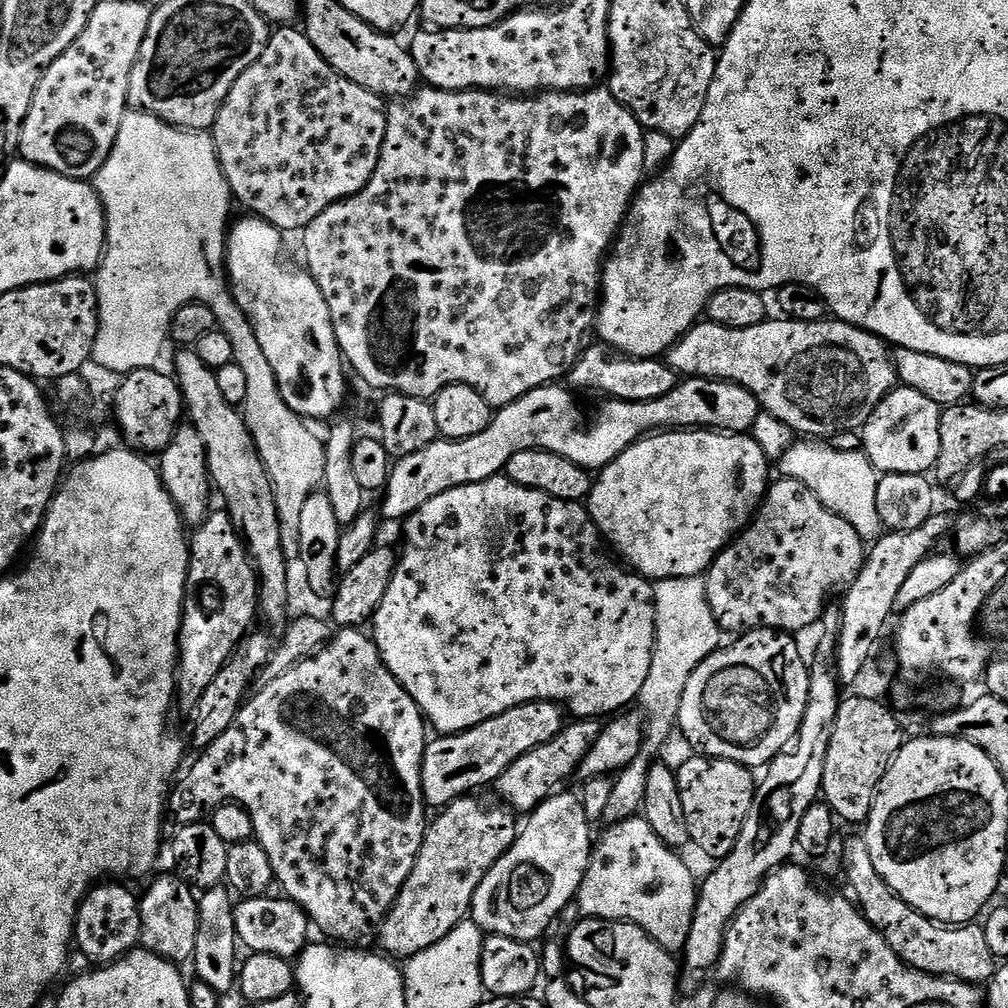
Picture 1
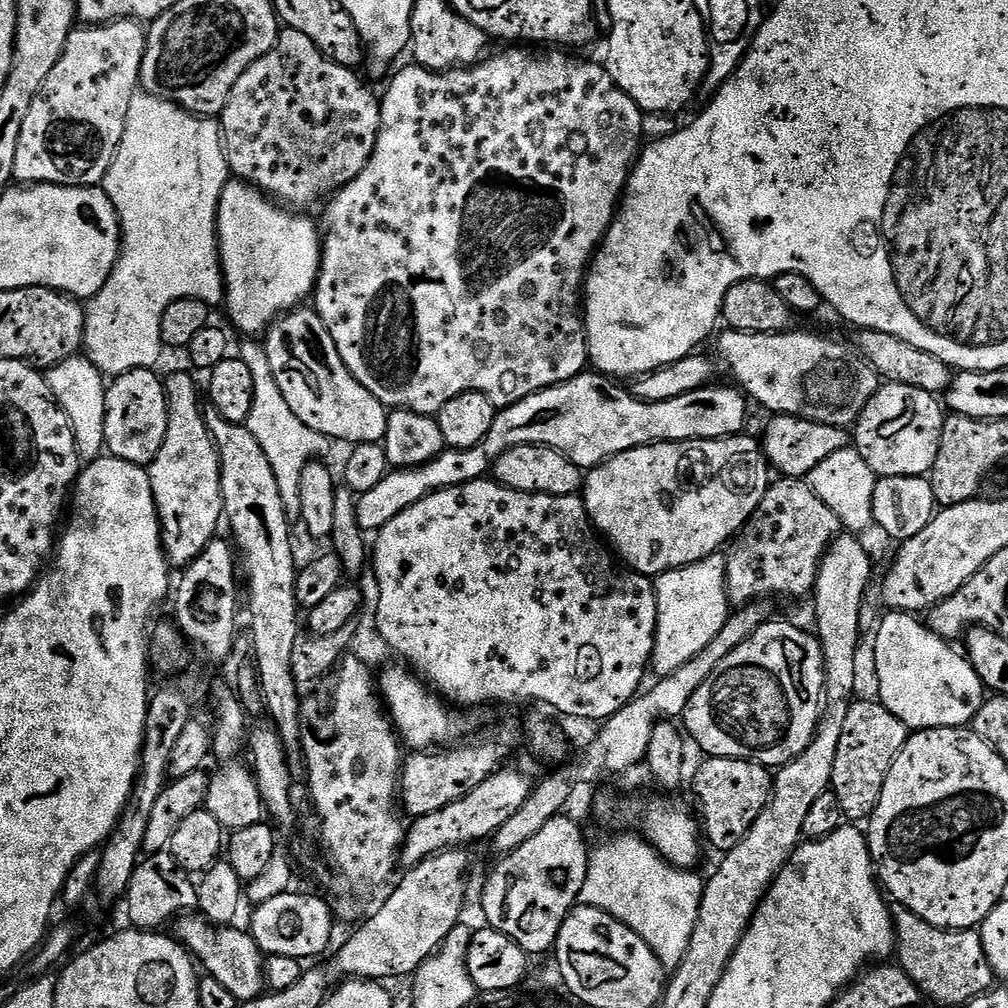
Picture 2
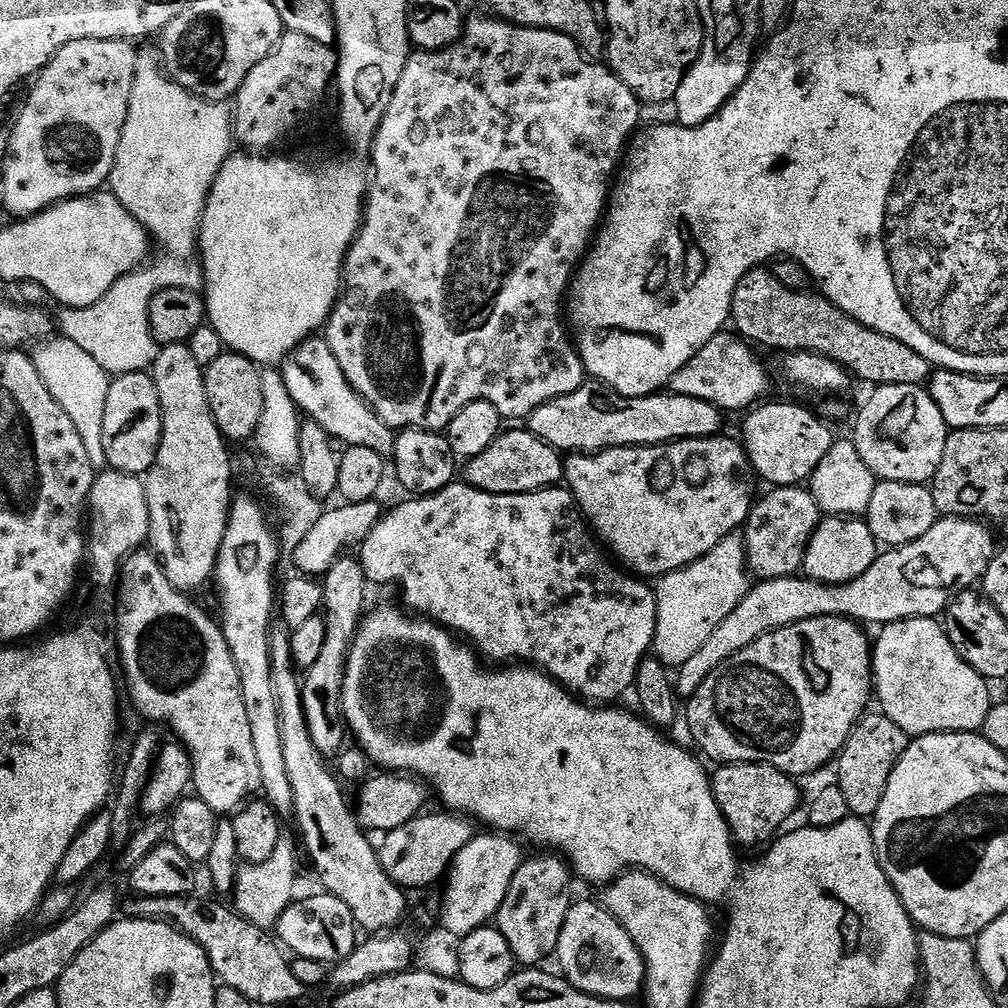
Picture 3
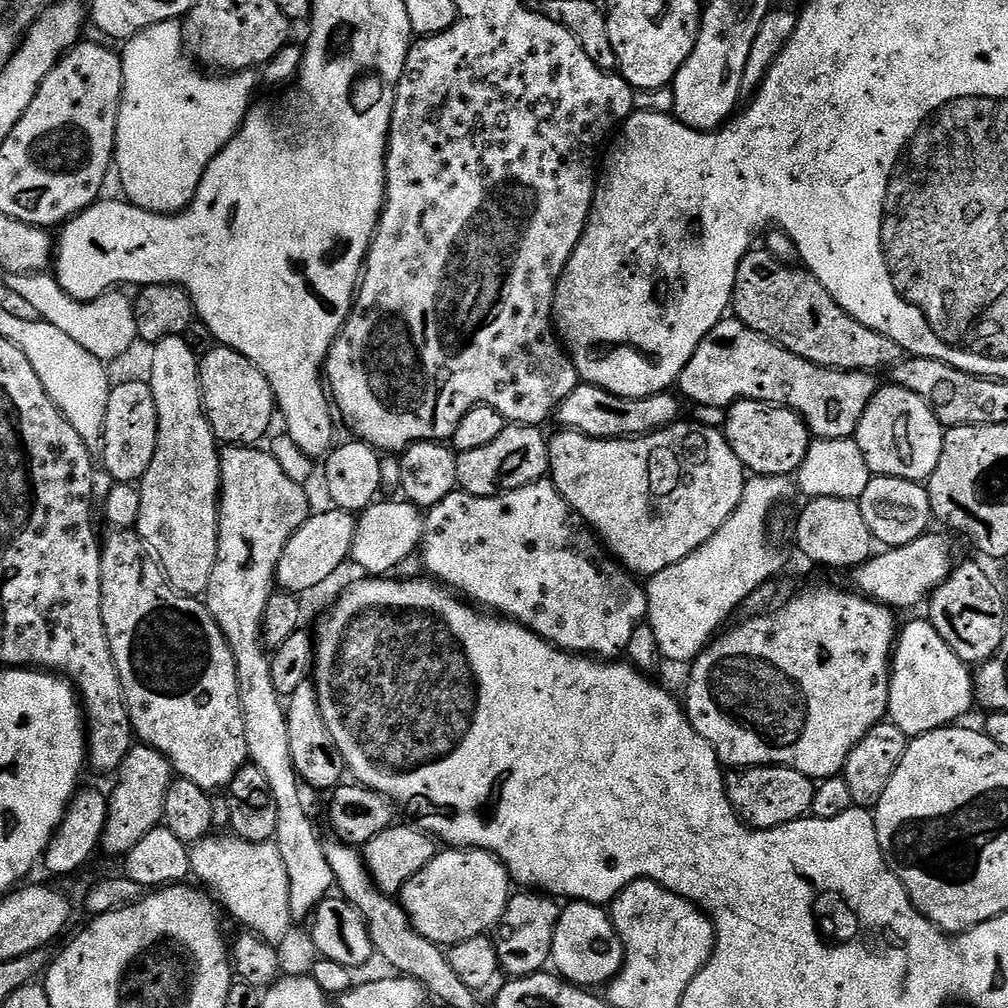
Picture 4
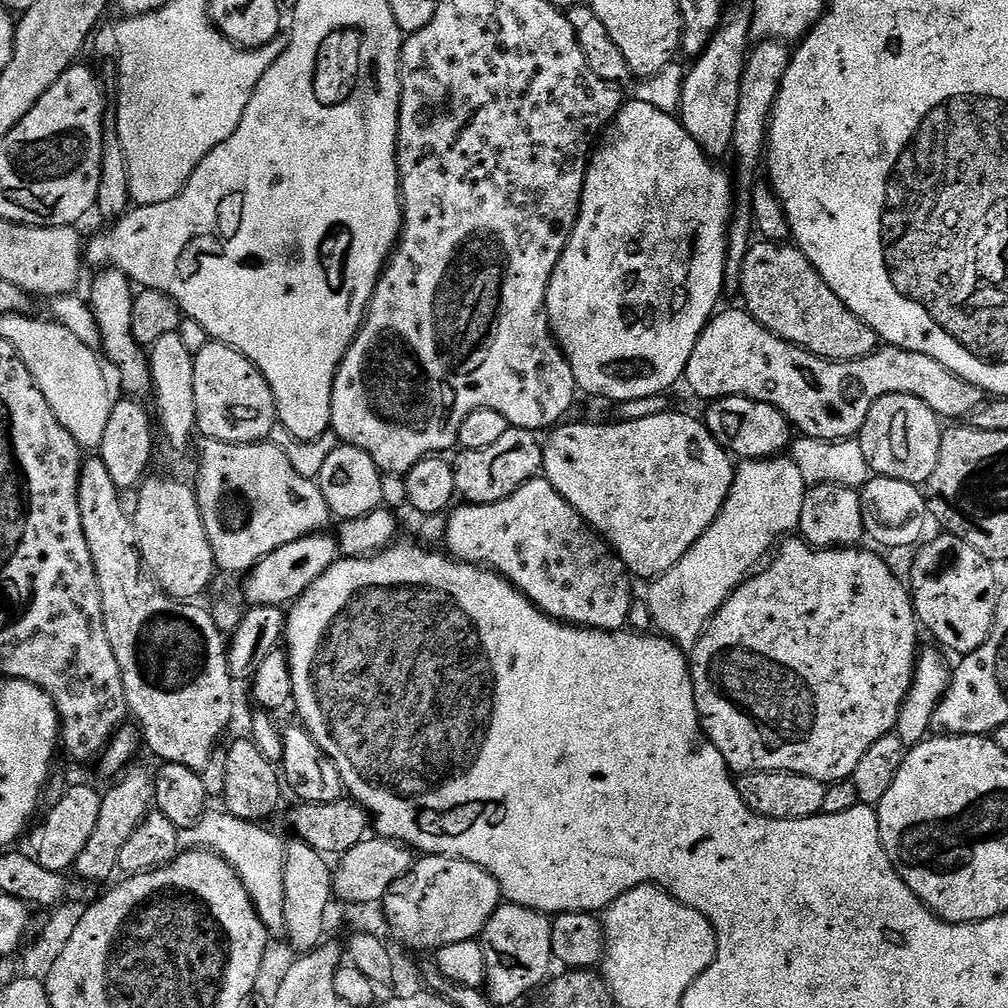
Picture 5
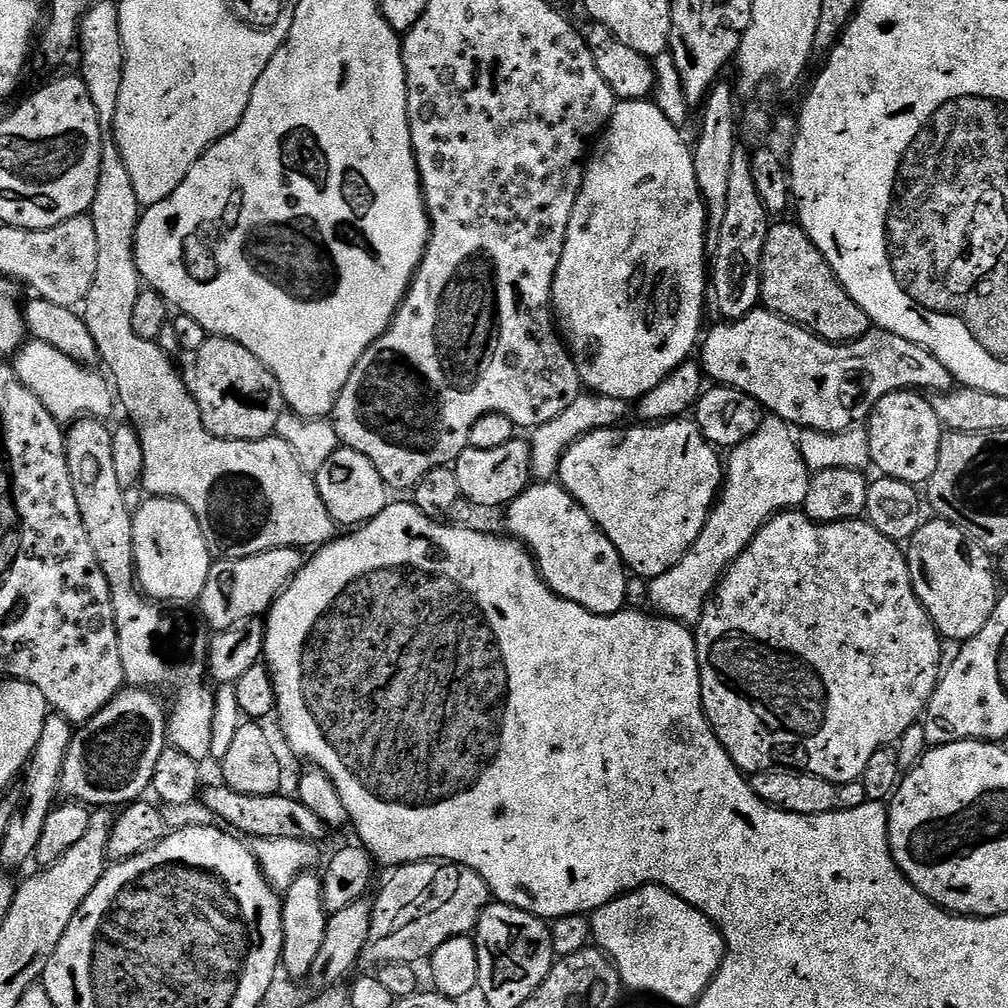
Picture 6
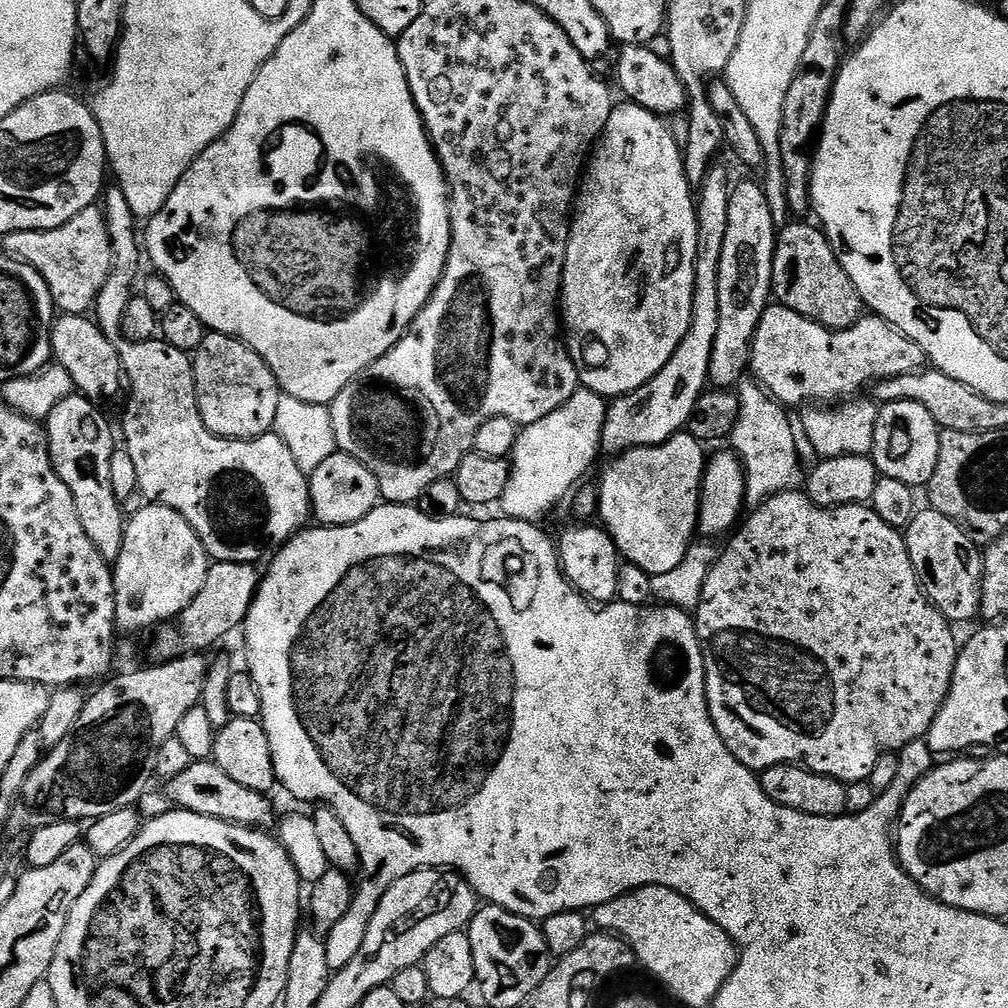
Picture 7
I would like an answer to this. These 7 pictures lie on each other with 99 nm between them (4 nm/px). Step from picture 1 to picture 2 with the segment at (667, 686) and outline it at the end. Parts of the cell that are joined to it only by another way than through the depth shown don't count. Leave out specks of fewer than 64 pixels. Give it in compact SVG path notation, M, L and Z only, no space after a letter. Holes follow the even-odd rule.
M717 554L655 577L656 641L650 668L657 677L673 676L718 638L718 630L722 630L730 615L727 569L727 555Z

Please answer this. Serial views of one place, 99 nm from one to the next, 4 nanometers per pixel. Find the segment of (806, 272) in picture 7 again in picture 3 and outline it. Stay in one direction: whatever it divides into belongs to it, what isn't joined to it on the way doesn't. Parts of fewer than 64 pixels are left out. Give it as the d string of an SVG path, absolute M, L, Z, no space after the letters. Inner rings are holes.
M763 267L752 269L738 282L732 295L730 320L733 325L736 323L735 331L743 339L761 349L763 349L762 347L777 348L780 354L813 352L819 356L825 356L838 362L838 366L845 368L849 377L856 379L857 376L858 379L872 384L871 386L881 384L923 385L934 371L933 365L929 364L926 358L922 358L922 354L918 354L918 350L910 350L910 346L906 346L906 342L898 342L898 338L862 326L862 322L850 318L850 314L846 314L841 308L834 306L834 302L830 302L823 294L817 294L812 290L795 292L790 290L790 286L782 286L782 282L778 282L778 278L774 278L774 274Z

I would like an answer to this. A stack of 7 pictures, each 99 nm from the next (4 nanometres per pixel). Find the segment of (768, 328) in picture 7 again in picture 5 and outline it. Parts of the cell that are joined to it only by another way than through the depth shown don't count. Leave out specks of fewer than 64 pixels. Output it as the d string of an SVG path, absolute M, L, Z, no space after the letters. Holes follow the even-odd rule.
M732 308L729 312L720 310L713 315L698 338L684 371L683 379L686 384L688 380L693 394L701 396L704 402L721 400L727 396L748 396L752 400L766 402L777 408L799 435L819 440L853 439L866 422L870 406L894 394L906 394L926 402L926 406L930 406L930 410L934 410L937 416L945 421L952 420L948 422L963 421L960 420L963 416L964 419L971 417L972 411L985 403L986 393L983 390L958 378L953 372L946 370L942 362L934 362L934 358L930 358L924 352L881 346L866 358L823 360L821 356L775 336L746 310L737 308Z

